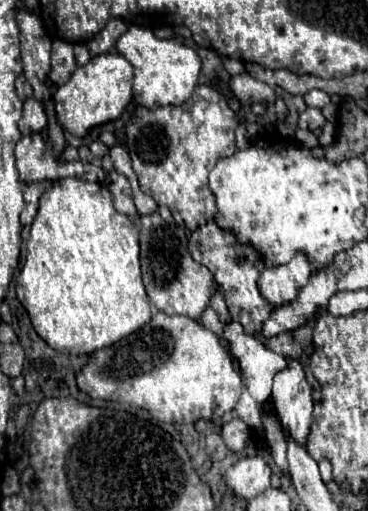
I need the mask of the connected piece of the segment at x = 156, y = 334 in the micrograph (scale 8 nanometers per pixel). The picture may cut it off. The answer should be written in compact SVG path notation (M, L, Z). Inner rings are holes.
M155 311L151 321L133 335L91 353L89 363L77 373L77 387L91 399L111 399L145 409L163 423L195 423L197 419L211 421L229 413L241 397L241 377L233 369L231 355L221 347L219 337L191 317L169 317L161 311Z

